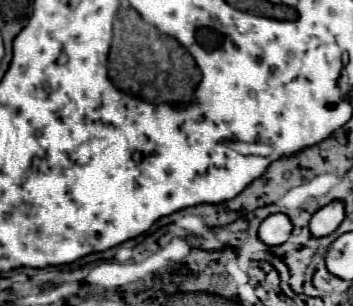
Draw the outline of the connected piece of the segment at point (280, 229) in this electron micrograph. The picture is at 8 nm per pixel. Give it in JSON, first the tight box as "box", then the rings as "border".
{"box":[258,214,292,246],"border":[[[272,214],[258,228],[258,238],[266,246],[280,246],[290,238],[290,234],[292,234],[292,222],[284,214]]]}

